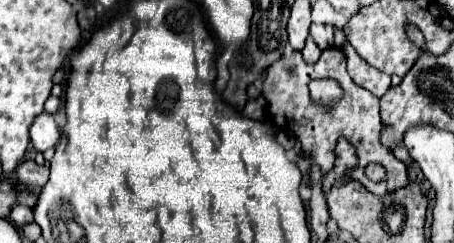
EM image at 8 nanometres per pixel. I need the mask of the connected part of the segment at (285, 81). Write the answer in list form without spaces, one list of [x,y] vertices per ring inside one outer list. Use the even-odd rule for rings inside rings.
[[[335,47],[325,49],[321,53],[319,61],[313,63],[313,65],[305,63],[305,59],[301,57],[299,51],[295,51],[289,59],[275,61],[267,69],[267,79],[263,83],[263,95],[269,101],[269,115],[275,121],[275,125],[279,125],[281,129],[287,129],[289,133],[295,135],[295,139],[301,143],[301,149],[311,155],[313,163],[319,165],[321,173],[329,173],[333,169],[337,139],[343,136],[347,137],[347,141],[357,149],[357,159],[359,159],[357,167],[353,167],[353,169],[349,169],[345,173],[347,181],[361,181],[375,195],[393,193],[397,189],[403,189],[403,185],[409,183],[407,167],[403,167],[403,163],[391,151],[387,151],[379,143],[379,131],[377,131],[377,125],[381,125],[381,119],[379,119],[379,99],[373,97],[367,89],[361,89],[349,77],[345,53],[341,49],[335,49]],[[323,77],[337,79],[341,83],[343,91],[345,91],[343,99],[333,109],[323,109],[323,107],[319,107],[319,105],[309,101],[309,87],[307,87],[309,81],[323,79]],[[371,161],[373,163],[381,163],[387,169],[387,179],[385,181],[373,183],[365,175],[363,169]]]

